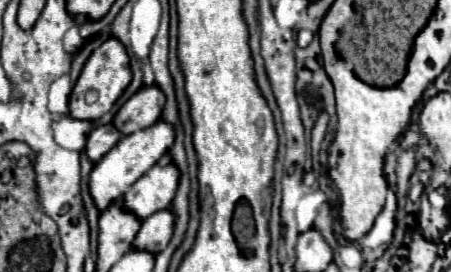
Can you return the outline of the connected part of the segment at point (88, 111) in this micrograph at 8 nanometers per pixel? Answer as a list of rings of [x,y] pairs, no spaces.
[[[114,38],[106,40],[100,48],[92,52],[92,56],[82,68],[82,74],[70,94],[70,102],[68,102],[70,116],[76,120],[98,120],[100,116],[110,112],[118,96],[130,84],[130,80],[132,80],[132,72],[130,72],[130,58],[126,56],[126,48]]]

